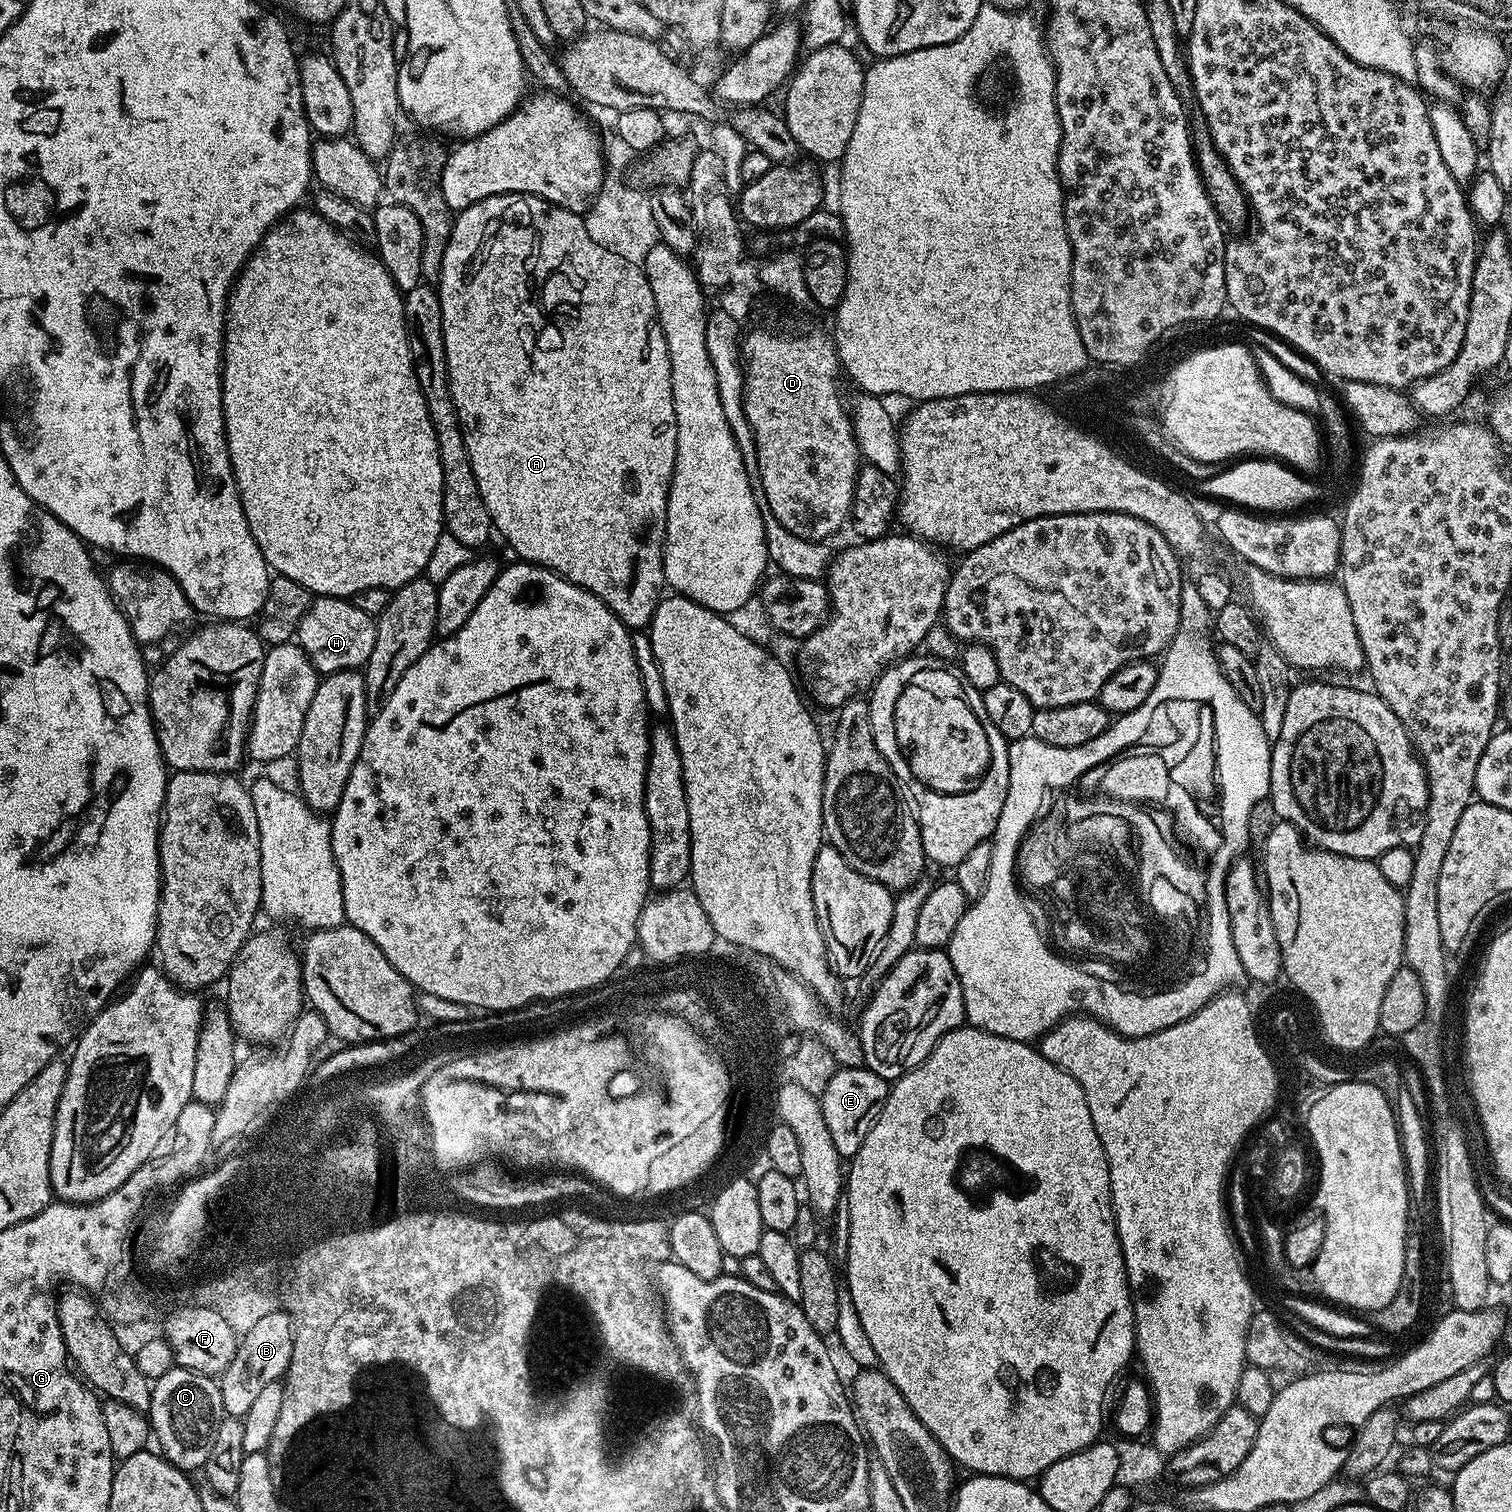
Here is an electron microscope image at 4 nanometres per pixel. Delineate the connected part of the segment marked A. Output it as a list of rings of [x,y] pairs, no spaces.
[[[503,192],[500,196],[487,196],[468,208],[459,209],[452,222],[450,242],[446,246],[446,258],[442,258],[442,274],[438,285],[440,301],[442,302],[442,330],[446,346],[446,366],[448,367],[448,385],[454,398],[456,413],[460,419],[460,429],[464,435],[464,445],[470,454],[470,466],[474,466],[474,478],[478,482],[478,490],[482,494],[482,502],[486,502],[486,510],[492,519],[492,527],[497,533],[504,535],[504,540],[517,552],[521,561],[538,564],[541,568],[549,568],[552,572],[564,576],[580,588],[585,588],[590,594],[597,596],[607,608],[618,617],[629,629],[644,630],[651,625],[652,615],[656,605],[662,599],[666,588],[664,578],[664,535],[666,534],[666,510],[668,509],[668,487],[674,474],[676,461],[676,443],[678,442],[678,426],[674,414],[674,394],[670,382],[670,354],[666,346],[666,338],[662,334],[660,319],[656,317],[654,290],[650,290],[650,282],[646,278],[643,267],[631,264],[625,258],[620,258],[610,250],[603,249],[590,238],[584,225],[584,216],[571,212],[542,199],[541,196],[528,196],[525,192]]]

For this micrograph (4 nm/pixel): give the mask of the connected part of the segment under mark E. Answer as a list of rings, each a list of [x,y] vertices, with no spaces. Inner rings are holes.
[[[837,1067],[818,1099],[822,1118],[826,1118],[826,1130],[830,1130],[830,1138],[834,1138],[834,1150],[838,1150],[840,1157],[851,1158],[858,1154],[862,1142],[866,1142],[866,1134],[870,1134],[878,1114],[888,1101],[889,1091],[889,1081],[866,1067]]]

